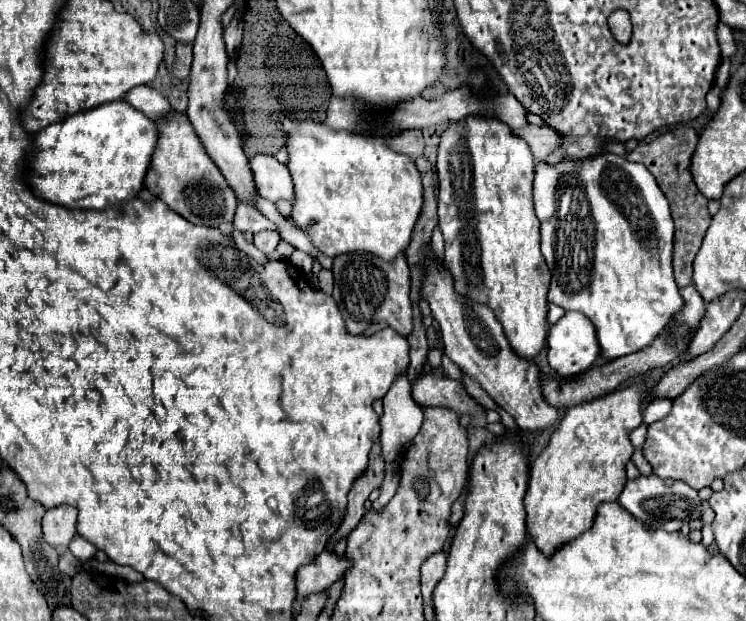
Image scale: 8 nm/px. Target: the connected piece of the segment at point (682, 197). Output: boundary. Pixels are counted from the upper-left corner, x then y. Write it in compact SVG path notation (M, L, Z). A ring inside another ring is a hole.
M676 125L674 129L670 129L668 133L656 137L652 143L646 145L638 145L634 151L626 153L622 143L610 143L608 151L626 157L628 161L634 163L642 163L656 179L658 187L664 191L666 199L670 201L670 209L672 209L672 219L676 225L674 231L674 275L676 275L676 283L678 287L686 287L692 283L692 263L694 257L702 245L704 233L710 226L710 215L708 215L708 199L698 191L698 187L692 181L690 175L690 157L696 149L698 143L698 135L690 125Z

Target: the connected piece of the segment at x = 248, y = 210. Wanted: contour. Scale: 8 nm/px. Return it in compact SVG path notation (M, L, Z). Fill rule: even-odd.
M238 203L236 207L236 215L234 215L234 225L244 231L244 233L258 233L262 229L272 229L272 231L278 231L278 227L266 219L254 205L248 205L248 203Z

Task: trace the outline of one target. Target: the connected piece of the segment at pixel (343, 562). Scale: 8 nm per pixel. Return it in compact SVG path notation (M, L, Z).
M322 551L322 555L318 555L312 563L298 569L298 595L308 597L310 593L326 591L332 583L344 577L348 567L352 567L348 559L338 557L334 551Z

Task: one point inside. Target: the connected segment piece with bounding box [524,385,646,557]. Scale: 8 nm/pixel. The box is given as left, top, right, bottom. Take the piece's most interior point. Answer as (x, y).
(584, 464)

